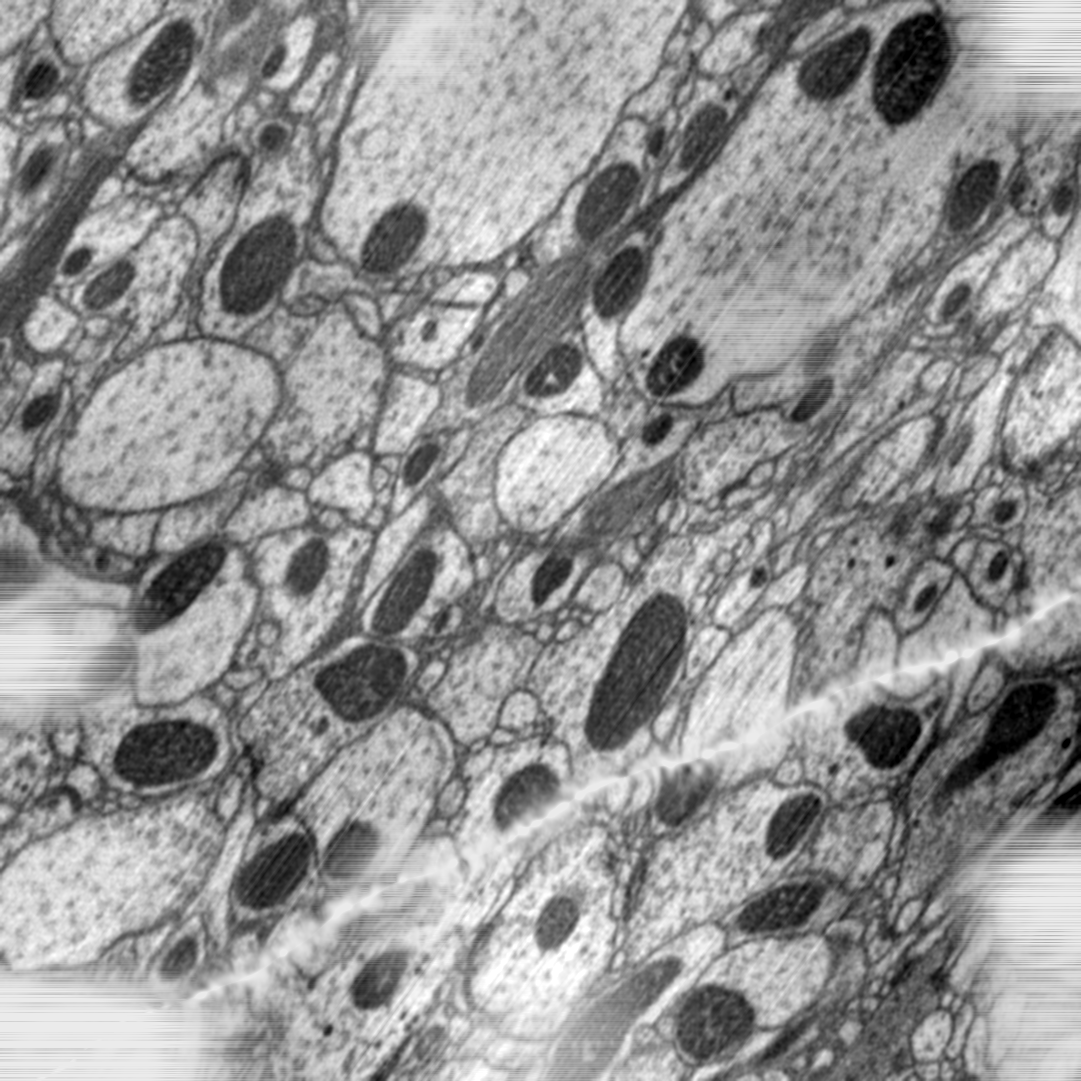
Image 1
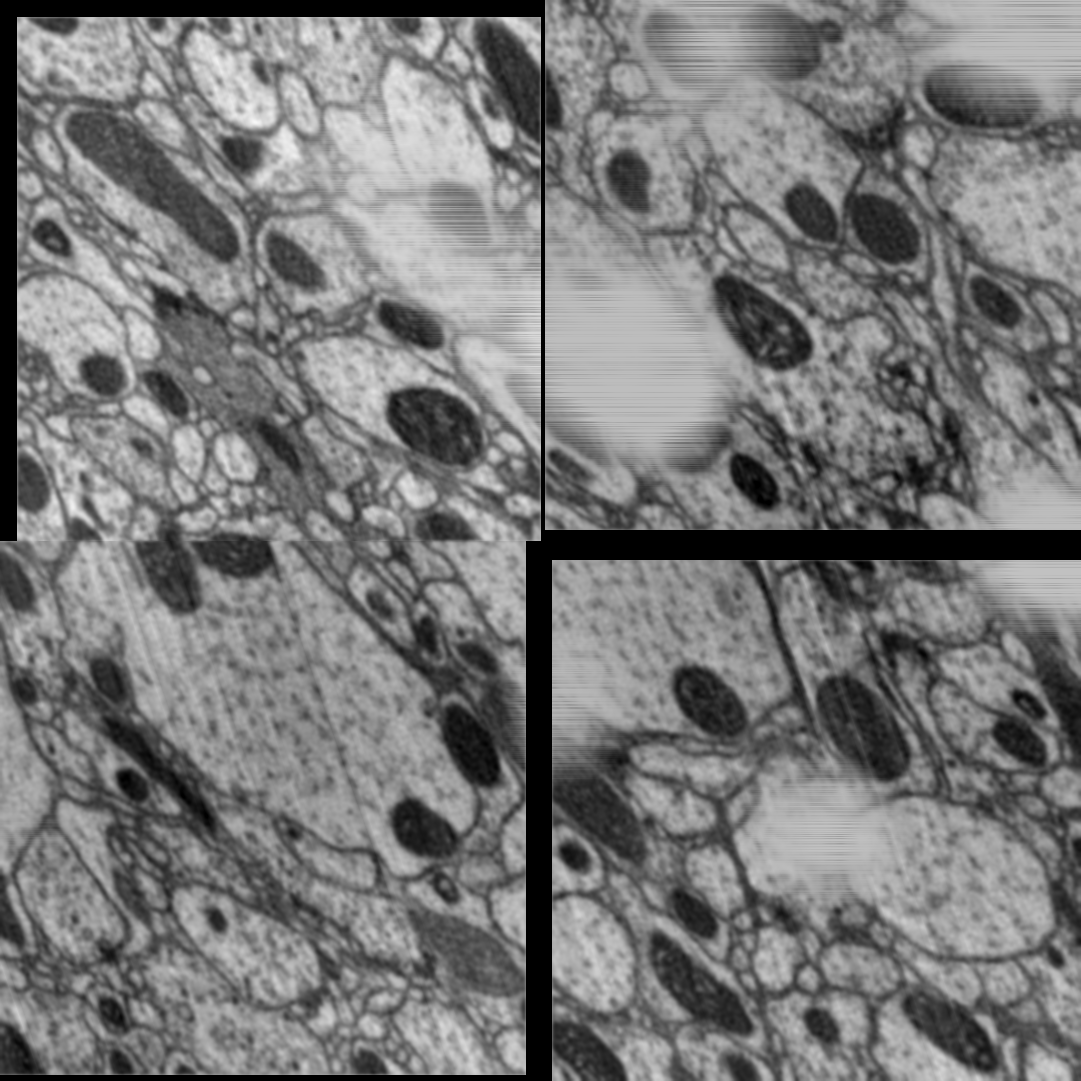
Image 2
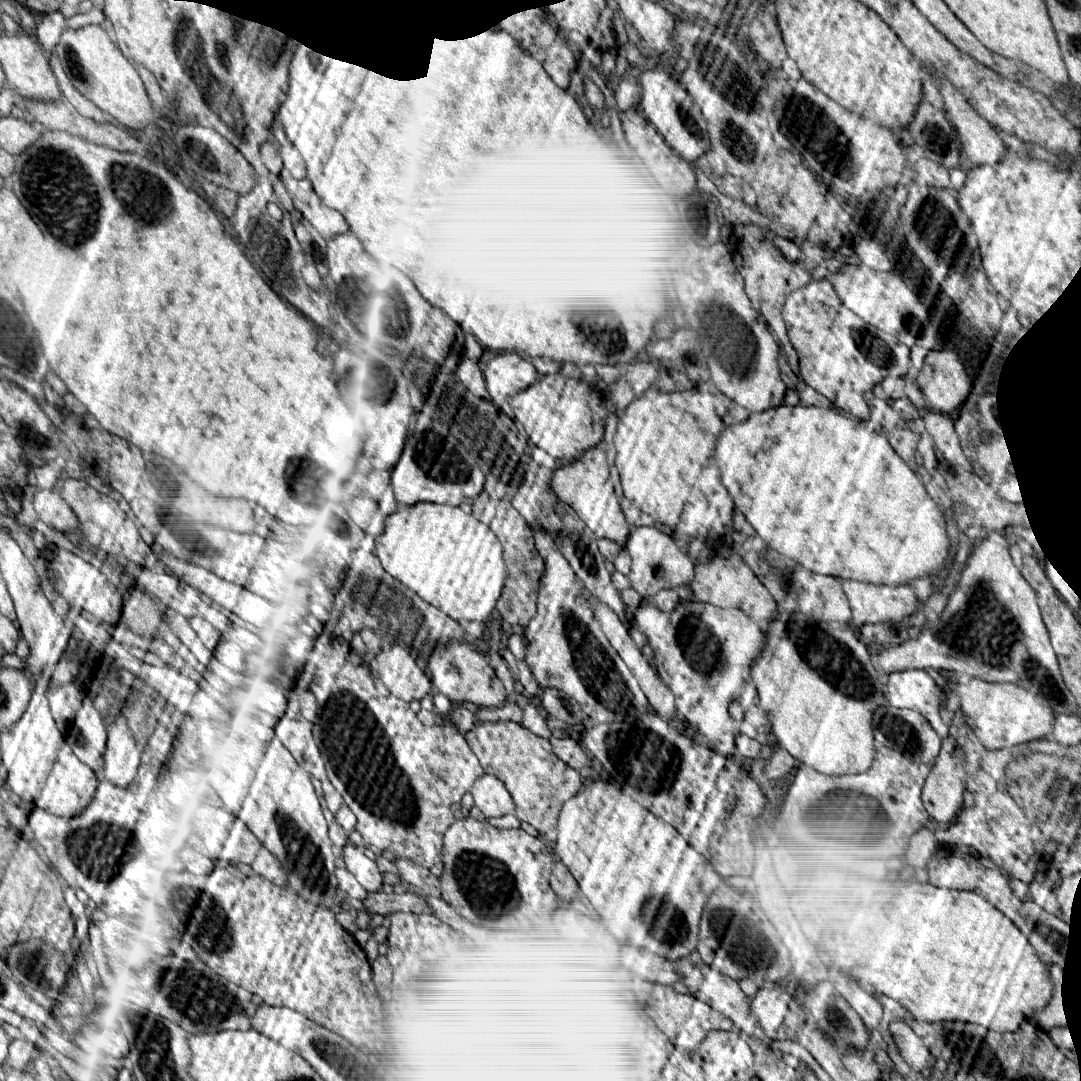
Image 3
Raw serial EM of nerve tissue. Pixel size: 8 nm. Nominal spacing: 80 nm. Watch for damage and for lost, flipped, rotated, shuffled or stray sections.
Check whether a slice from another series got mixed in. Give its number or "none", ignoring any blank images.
none

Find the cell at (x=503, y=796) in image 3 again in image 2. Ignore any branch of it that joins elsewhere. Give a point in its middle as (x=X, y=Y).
(x=628, y=80)

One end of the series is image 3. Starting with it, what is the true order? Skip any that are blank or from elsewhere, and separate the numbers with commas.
3, 1, 2

